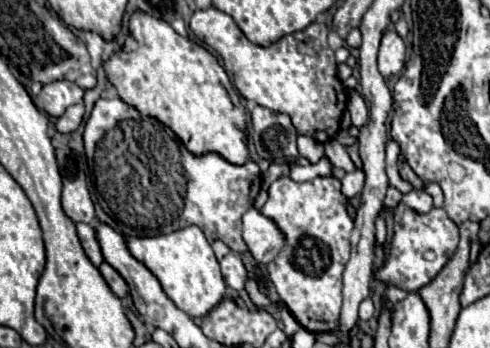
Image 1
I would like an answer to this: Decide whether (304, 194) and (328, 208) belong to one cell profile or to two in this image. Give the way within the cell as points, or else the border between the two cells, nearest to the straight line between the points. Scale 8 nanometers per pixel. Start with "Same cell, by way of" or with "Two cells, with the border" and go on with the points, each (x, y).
Same cell, by way of (316, 200)

